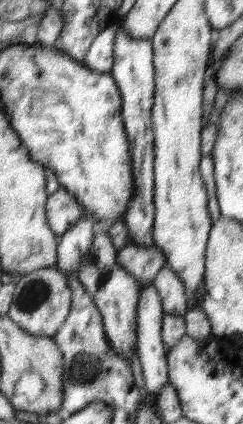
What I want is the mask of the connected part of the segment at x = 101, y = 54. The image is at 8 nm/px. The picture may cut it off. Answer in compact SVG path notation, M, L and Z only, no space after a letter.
M118 24L103 25L102 31L91 43L82 63L91 70L109 73L114 55L114 42L118 32Z

